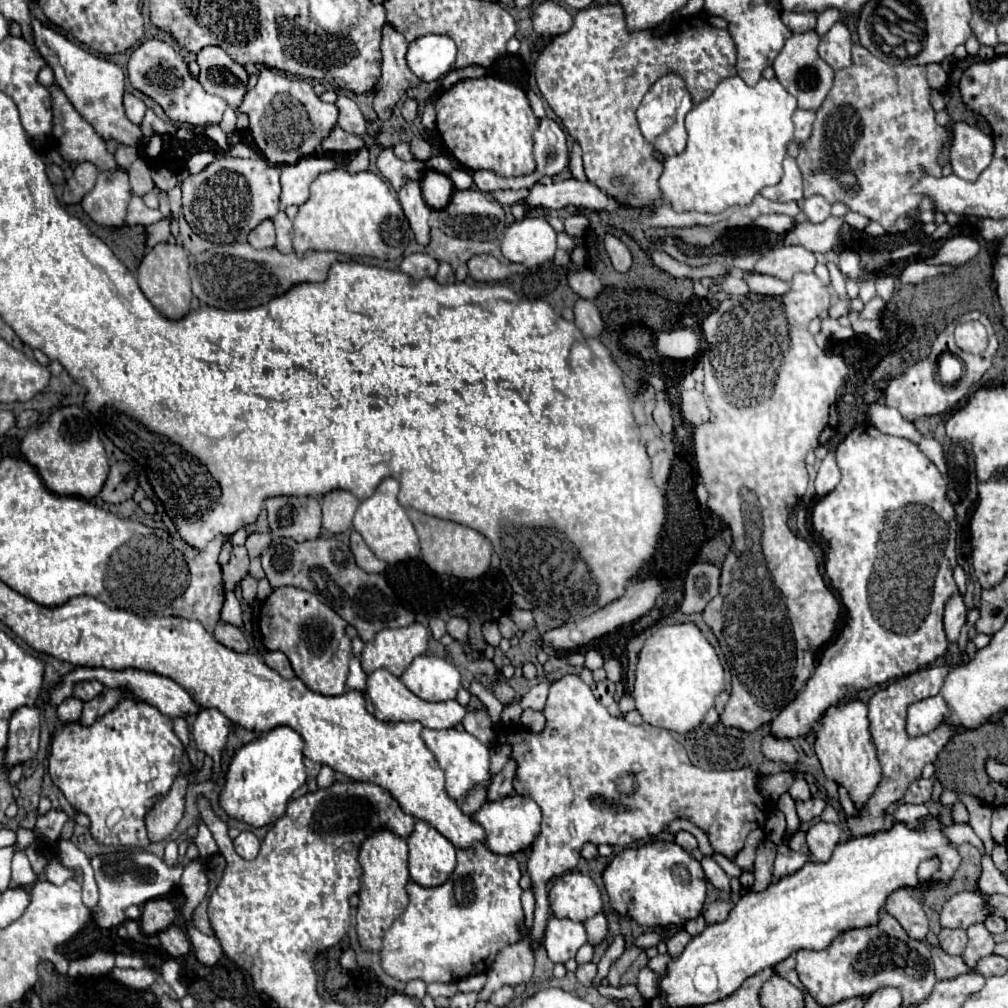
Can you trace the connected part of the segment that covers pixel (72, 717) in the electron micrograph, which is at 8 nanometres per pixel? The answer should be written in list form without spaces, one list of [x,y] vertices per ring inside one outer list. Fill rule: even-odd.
[[[67,697],[59,707],[57,707],[57,715],[63,723],[71,723],[71,721],[79,721],[83,711],[83,701],[75,699],[75,697]]]

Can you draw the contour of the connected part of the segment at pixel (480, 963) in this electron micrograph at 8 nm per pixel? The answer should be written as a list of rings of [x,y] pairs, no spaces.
[[[475,843],[475,847],[469,851],[457,851],[457,867],[443,885],[427,889],[417,883],[409,883],[409,905],[383,937],[381,965],[385,973],[399,981],[423,979],[425,983],[451,983],[469,975],[487,973],[495,961],[497,951],[521,939],[519,925],[523,925],[523,889],[519,879],[521,871],[515,857],[497,855],[483,843]]]

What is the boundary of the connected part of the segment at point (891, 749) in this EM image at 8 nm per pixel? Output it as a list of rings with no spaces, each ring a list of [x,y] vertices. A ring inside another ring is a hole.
[[[931,667],[931,669],[923,669],[917,671],[913,675],[907,675],[903,679],[893,681],[887,689],[877,691],[871,701],[869,701],[869,721],[871,721],[871,735],[873,741],[877,745],[877,755],[883,767],[883,779],[875,791],[875,795],[869,799],[869,803],[861,809],[861,815],[857,819],[847,819],[849,829],[855,833],[855,836],[871,835],[872,833],[888,830],[890,828],[884,826],[885,823],[885,809],[893,803],[903,799],[907,787],[915,781],[921,779],[921,771],[927,765],[927,761],[935,761],[937,753],[943,749],[943,745],[949,741],[949,737],[955,733],[953,727],[949,725],[939,725],[935,731],[931,731],[925,737],[907,737],[905,731],[905,713],[907,707],[913,701],[925,699],[935,695],[941,685],[945,675],[951,671],[951,667]]]

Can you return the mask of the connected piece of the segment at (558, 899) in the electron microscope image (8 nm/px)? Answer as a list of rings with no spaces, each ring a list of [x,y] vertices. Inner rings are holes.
[[[571,871],[555,879],[555,885],[549,891],[549,903],[555,917],[567,917],[581,923],[603,911],[597,883],[579,871]]]

